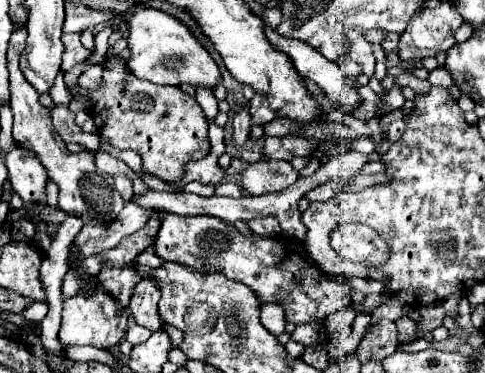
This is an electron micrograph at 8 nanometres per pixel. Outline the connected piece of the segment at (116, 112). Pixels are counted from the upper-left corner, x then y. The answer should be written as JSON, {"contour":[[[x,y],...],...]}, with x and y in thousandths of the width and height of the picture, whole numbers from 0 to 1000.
{"contour":[[[256,164],[221,172],[212,185],[204,239],[175,239],[167,228],[138,233],[138,249],[171,255],[184,249],[188,314],[208,367],[216,367],[233,394],[258,405],[282,405],[291,416],[291,458],[328,475],[340,491],[369,491],[381,442],[398,426],[414,426],[431,410],[427,367],[427,314],[419,308],[410,276],[377,249],[369,233],[332,233],[307,217],[291,217],[266,201],[254,180]]]}

